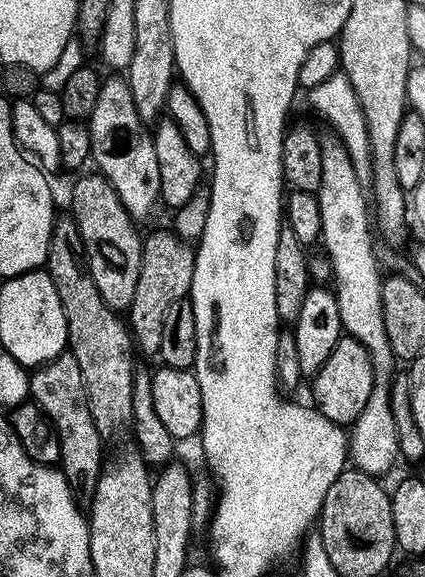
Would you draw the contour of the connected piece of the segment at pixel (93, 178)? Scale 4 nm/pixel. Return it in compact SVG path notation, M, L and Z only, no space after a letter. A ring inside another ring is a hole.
M101 173L79 174L74 188L70 191L69 214L73 215L78 226L83 249L86 251L86 264L100 289L100 297L112 310L125 312L132 305L136 293L136 280L140 277L140 257L142 256L143 236L138 235L136 220L117 196L116 189Z

